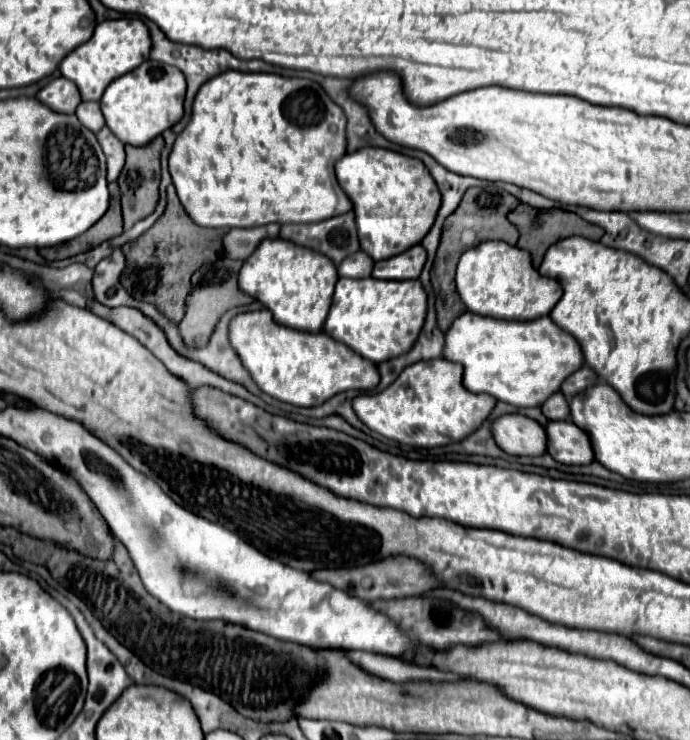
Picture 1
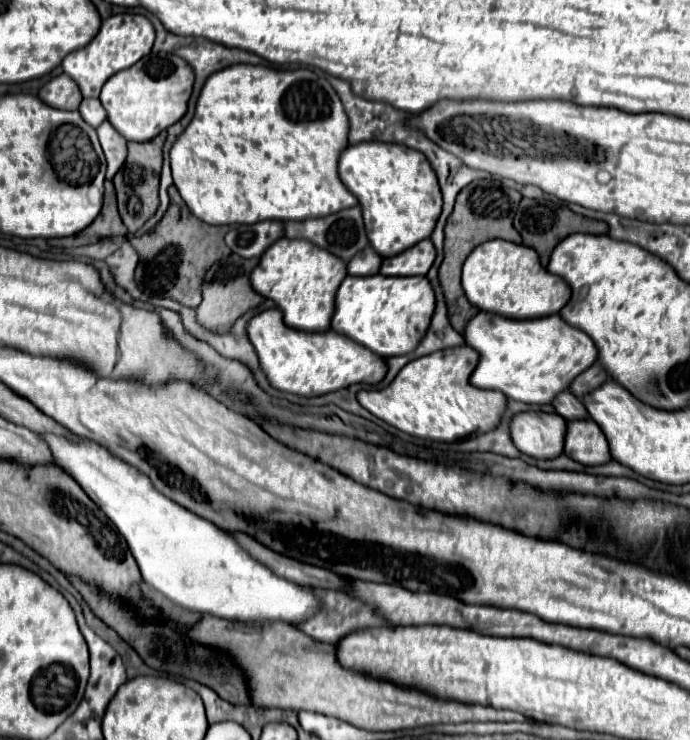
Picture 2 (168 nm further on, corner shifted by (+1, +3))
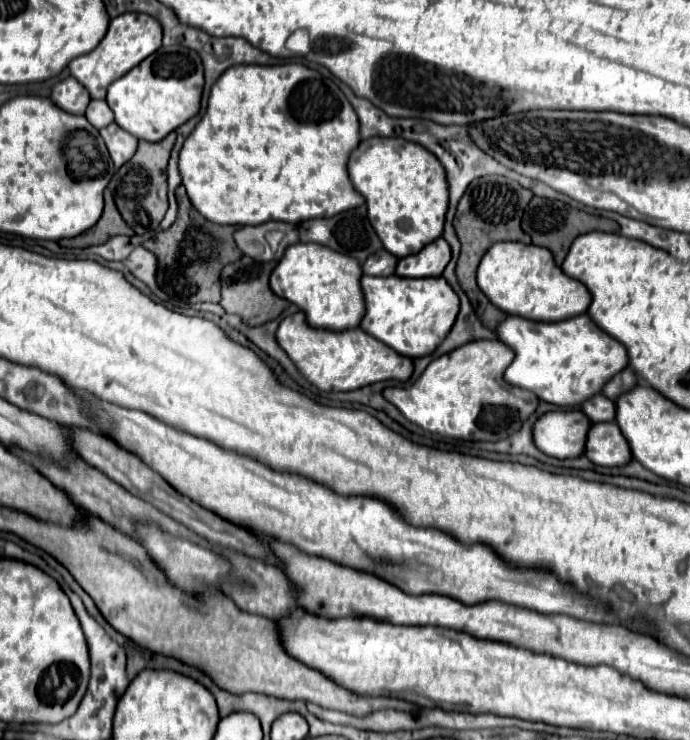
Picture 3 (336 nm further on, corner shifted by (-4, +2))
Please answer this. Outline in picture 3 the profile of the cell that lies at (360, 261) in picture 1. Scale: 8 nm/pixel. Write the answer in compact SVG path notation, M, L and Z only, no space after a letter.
M381 248L379 252L371 254L363 262L363 274L369 274L369 276L391 276L395 272L395 266L397 266L397 258Z

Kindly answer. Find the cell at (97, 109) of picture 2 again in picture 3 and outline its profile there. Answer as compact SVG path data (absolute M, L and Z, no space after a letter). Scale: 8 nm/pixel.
M91 100L89 106L87 106L87 112L85 112L87 120L99 130L99 128L105 128L113 122L113 112L111 108L107 106L105 100Z

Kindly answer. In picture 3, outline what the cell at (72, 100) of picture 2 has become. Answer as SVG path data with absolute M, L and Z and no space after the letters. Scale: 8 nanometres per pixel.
M69 76L53 86L51 100L65 112L83 114L89 104L89 92L73 76Z

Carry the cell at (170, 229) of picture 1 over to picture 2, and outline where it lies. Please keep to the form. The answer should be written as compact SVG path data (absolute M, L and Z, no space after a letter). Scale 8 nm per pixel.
M174 185L168 189L168 193L170 193L170 207L162 223L158 223L154 231L142 237L134 237L130 241L132 247L140 253L140 263L136 269L136 283L150 297L168 297L184 305L198 307L202 301L200 287L204 283L206 271L218 259L224 257L224 249L230 255L230 249L224 243L224 235L228 227L204 225L200 219L196 219L190 213L190 209L182 201Z

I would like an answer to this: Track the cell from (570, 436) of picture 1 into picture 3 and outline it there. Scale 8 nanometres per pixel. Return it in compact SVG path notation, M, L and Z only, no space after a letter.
M599 422L589 428L583 454L597 466L623 466L633 458L627 440L613 422Z

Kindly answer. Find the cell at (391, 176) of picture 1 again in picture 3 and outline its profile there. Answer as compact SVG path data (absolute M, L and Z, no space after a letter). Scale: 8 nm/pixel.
M367 138L349 156L349 176L367 200L369 220L387 252L397 258L419 252L443 232L449 206L447 178L441 162L415 142L403 138Z

